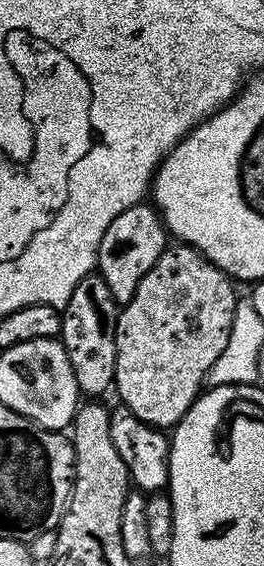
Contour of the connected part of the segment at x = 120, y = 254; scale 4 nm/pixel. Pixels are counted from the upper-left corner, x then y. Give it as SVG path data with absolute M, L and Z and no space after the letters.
M142 201L123 209L123 213L107 225L107 233L103 233L103 241L99 241L95 271L103 277L103 281L107 281L107 289L111 289L111 297L117 304L127 304L131 297L135 297L139 281L147 277L147 269L159 261L166 246L165 222L152 202Z

